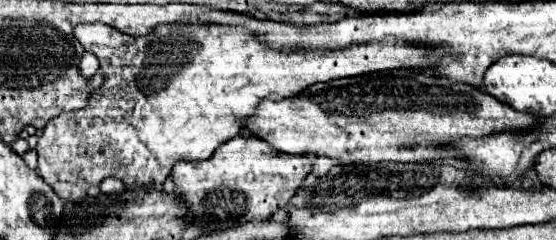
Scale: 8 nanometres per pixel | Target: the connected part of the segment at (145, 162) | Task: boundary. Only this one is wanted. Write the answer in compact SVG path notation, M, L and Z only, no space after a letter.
M82 23L74 29L82 47L98 57L100 67L106 73L106 81L100 89L90 93L84 109L52 117L38 139L38 173L62 199L80 201L86 197L88 183L100 185L106 177L118 177L126 187L146 185L160 189L176 161L204 161L222 143L240 135L248 117L254 115L258 103L264 99L282 101L286 97L296 97L314 83L386 69L430 69L438 65L438 57L442 55L438 51L432 55L428 45L400 37L366 41L364 45L348 45L336 51L294 49L288 53L270 49L246 27L214 23L196 23L196 27L204 27L202 37L178 37L174 33L160 35L158 31L150 31L146 37L130 37L102 23Z

